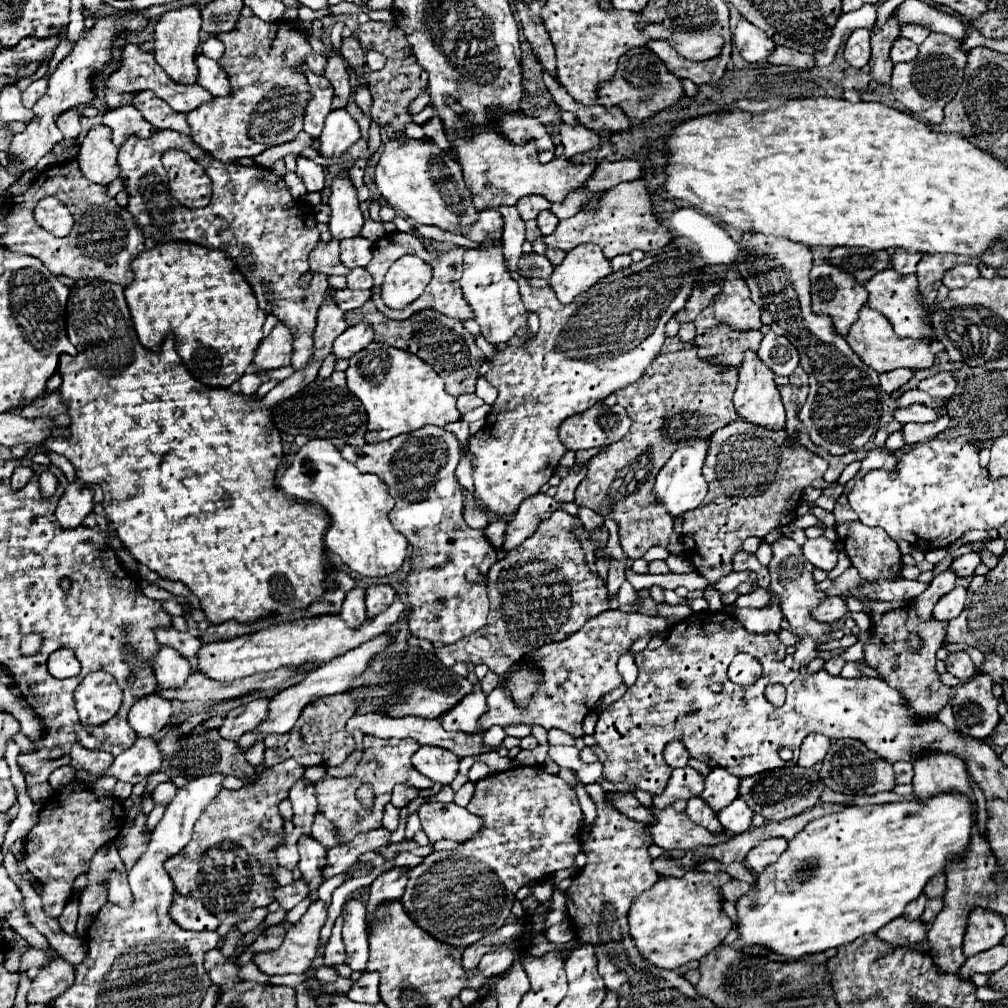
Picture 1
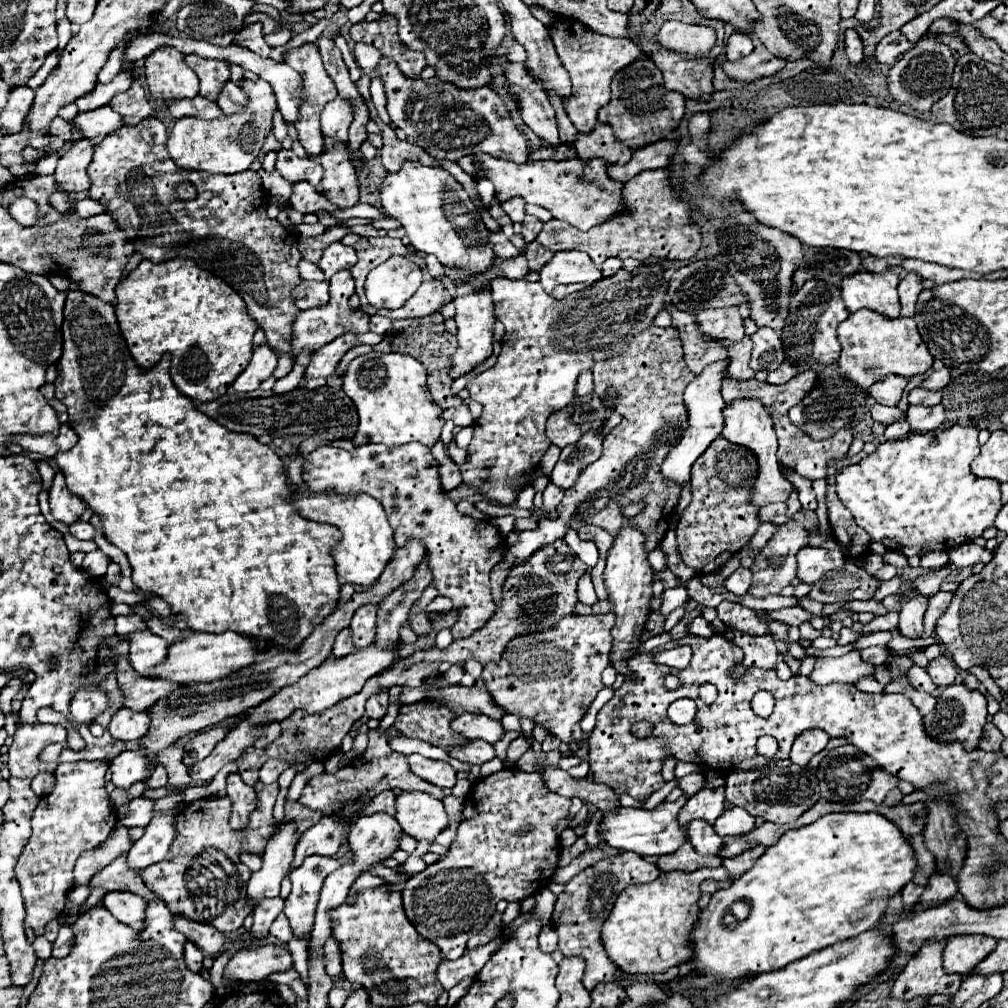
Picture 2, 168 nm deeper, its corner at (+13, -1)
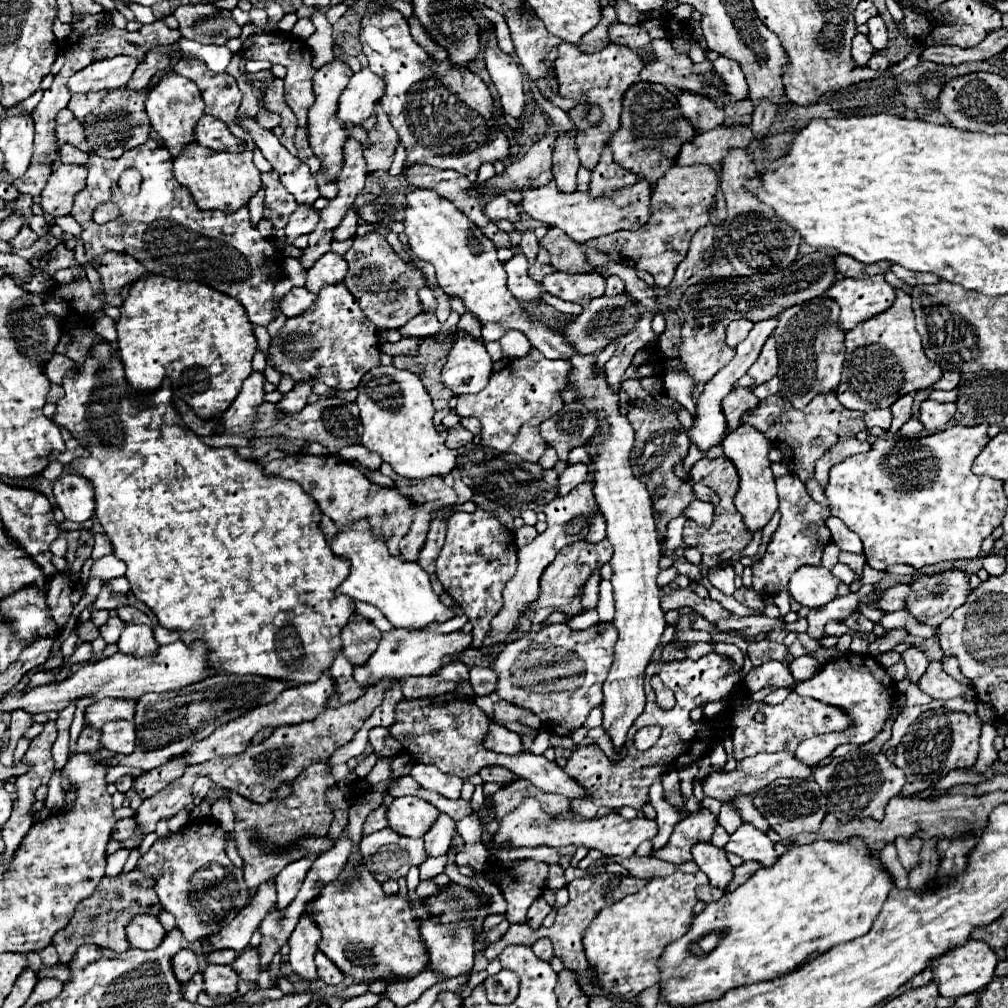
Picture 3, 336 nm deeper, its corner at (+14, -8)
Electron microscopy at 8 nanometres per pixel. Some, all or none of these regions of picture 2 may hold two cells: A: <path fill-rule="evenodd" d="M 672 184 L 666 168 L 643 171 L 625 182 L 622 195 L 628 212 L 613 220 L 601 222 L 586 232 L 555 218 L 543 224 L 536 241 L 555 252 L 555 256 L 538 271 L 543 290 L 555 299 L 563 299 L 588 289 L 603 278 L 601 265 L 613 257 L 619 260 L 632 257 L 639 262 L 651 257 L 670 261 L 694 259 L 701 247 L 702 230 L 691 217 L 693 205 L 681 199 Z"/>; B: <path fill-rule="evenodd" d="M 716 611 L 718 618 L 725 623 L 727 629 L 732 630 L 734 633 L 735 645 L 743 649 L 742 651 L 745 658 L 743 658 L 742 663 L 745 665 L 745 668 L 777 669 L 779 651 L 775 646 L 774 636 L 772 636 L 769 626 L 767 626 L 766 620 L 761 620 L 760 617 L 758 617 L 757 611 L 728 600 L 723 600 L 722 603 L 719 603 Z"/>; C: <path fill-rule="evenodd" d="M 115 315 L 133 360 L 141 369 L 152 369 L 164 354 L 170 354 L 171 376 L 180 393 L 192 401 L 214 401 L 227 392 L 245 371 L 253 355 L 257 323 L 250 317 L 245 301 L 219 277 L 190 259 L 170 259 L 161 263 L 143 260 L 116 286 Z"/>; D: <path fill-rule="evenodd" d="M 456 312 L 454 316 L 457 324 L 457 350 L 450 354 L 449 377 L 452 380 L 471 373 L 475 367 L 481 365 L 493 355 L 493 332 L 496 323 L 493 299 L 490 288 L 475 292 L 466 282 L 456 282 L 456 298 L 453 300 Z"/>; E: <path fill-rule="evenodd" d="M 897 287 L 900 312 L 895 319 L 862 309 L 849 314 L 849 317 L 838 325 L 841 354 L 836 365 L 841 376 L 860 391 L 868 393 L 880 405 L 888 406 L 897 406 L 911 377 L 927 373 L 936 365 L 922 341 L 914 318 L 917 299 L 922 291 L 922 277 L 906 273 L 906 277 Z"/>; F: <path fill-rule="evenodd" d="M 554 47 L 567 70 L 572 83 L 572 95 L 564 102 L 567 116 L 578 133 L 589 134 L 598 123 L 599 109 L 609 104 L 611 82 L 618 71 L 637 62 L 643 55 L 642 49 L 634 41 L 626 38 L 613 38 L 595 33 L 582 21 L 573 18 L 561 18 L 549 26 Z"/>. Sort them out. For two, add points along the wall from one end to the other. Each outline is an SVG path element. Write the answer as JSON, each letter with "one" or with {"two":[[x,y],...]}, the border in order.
{"A":{"two":[[555,252],[566,249],[584,251],[599,268]]},"B":{"two":[[727,627],[731,625],[753,635],[771,635]]},"C":"one","D":"one","E":{"two":[[907,380],[903,376],[892,373],[875,383],[869,389],[869,394]]},"F":"one"}

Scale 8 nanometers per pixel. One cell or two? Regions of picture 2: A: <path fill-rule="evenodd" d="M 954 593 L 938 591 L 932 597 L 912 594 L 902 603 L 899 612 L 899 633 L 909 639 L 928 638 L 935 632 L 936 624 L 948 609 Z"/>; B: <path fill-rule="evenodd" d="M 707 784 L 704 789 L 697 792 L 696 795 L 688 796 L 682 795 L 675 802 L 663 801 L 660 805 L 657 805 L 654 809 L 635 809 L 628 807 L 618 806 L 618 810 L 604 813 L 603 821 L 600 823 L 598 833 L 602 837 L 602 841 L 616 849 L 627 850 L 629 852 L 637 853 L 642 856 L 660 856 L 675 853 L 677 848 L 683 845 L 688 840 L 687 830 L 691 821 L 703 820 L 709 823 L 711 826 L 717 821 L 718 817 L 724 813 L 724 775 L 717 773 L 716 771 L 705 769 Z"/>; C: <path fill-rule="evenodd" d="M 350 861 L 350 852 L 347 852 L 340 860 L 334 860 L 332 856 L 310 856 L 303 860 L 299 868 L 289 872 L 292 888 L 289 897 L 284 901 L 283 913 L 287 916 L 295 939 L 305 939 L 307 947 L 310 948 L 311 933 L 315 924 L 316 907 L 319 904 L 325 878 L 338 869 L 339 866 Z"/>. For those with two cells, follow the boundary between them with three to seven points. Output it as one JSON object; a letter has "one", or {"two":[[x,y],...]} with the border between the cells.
{"A":{"two":[[928,598],[925,602],[923,614],[923,636]]},"B":{"two":[[691,796],[678,811],[676,817],[676,821],[685,830]]},"C":"one"}

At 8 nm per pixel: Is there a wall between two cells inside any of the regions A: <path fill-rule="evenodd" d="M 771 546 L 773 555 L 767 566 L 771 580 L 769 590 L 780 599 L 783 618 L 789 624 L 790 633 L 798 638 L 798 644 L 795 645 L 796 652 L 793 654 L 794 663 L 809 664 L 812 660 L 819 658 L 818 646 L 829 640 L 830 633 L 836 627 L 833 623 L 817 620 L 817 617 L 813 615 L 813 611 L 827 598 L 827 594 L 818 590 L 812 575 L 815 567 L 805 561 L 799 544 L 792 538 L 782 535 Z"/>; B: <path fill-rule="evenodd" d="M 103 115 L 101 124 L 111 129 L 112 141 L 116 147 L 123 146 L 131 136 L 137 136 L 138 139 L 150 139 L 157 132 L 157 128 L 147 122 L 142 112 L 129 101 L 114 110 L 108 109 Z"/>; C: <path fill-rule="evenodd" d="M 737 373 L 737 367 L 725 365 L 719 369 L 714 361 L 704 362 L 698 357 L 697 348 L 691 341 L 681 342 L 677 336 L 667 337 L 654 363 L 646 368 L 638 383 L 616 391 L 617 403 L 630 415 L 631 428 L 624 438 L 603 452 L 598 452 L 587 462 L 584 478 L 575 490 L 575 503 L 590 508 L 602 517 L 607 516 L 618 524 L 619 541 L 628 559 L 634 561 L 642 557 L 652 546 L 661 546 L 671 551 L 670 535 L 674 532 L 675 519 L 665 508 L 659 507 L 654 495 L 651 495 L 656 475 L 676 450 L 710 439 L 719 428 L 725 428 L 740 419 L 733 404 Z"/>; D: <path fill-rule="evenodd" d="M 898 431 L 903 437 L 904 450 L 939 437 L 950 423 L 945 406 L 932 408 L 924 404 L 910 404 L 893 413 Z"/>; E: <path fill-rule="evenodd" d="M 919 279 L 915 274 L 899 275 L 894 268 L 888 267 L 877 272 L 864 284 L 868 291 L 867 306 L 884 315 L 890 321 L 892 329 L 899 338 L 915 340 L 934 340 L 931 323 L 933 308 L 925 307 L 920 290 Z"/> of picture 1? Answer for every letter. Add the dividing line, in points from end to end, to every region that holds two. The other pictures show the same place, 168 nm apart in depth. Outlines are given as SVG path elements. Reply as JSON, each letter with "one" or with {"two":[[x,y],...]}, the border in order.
{"A":"one","B":"one","C":"one","D":{"two":[[946,415],[940,415],[936,419],[927,422],[907,422],[899,426]]},"E":"one"}

